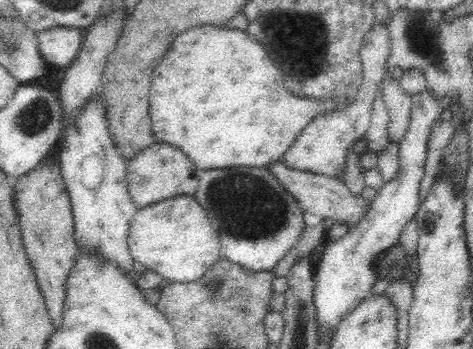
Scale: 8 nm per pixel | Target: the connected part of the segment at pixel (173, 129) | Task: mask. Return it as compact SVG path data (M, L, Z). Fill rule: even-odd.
M197 26L181 32L169 46L157 72L153 72L149 116L154 137L157 142L181 148L199 166L199 171L232 166L265 167L282 158L317 114L343 110L352 104L349 97L296 97L285 88L285 74L279 70L263 45L251 40L245 32L215 26Z

